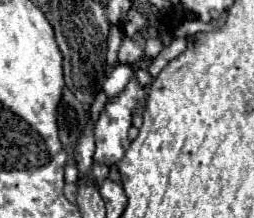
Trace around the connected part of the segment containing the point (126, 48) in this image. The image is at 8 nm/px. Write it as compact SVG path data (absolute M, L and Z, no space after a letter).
M121 33L121 45L119 45L119 53L117 53L119 63L135 65L141 57L143 57L141 45L133 37L129 37L127 33Z

